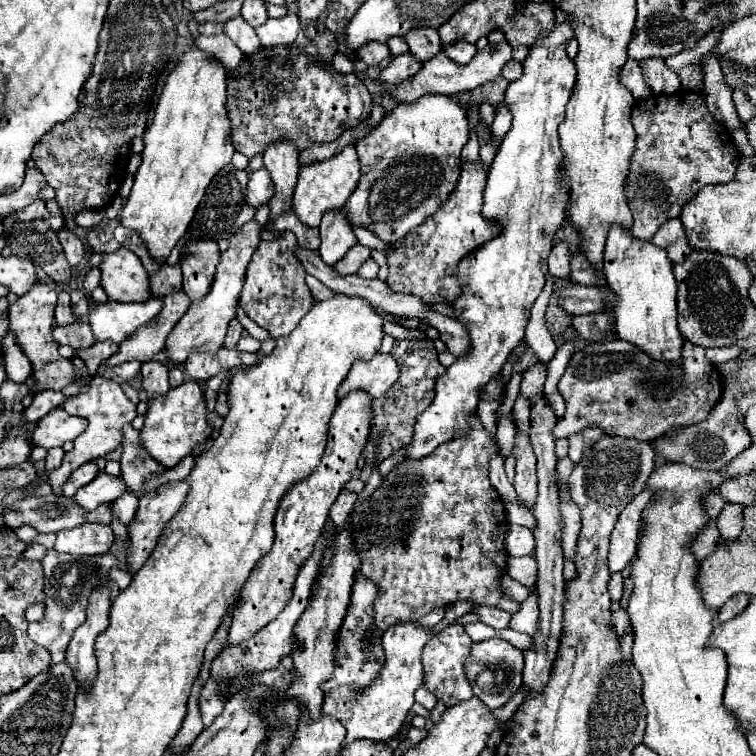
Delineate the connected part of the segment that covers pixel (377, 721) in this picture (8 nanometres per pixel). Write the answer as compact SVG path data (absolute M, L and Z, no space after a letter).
M396 622L382 634L382 644L386 652L386 662L374 684L366 692L350 692L350 688L336 688L326 694L322 712L338 718L346 728L344 744L350 744L360 738L374 742L384 742L396 736L414 704L414 692L424 684L422 668L422 650L436 636L434 628L420 626L418 622Z

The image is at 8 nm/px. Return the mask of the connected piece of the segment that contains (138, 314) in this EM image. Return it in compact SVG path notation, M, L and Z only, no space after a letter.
M108 300L94 304L88 314L88 322L96 340L112 340L120 344L136 328L150 322L162 310L162 300L148 300L146 304L118 304Z

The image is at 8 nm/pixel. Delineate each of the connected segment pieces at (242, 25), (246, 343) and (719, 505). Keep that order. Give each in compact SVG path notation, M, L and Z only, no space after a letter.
M236 16L236 18L228 20L224 32L226 32L226 36L232 38L232 42L234 42L244 54L248 54L248 52L254 54L256 50L262 48L260 40L258 40L258 36L256 36L256 30L250 28L250 26L246 24L246 20L242 20L242 16Z
M251 336L241 337L237 344L237 349L242 352L258 352L261 347L261 342Z
M714 492L714 494L710 494L710 496L704 500L704 504L706 504L706 510L708 510L710 518L718 518L718 514L720 514L720 510L724 508L726 502L718 496L718 492Z

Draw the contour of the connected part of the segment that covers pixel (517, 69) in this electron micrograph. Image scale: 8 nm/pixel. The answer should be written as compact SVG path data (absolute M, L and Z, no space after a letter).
M516 60L506 62L506 64L504 64L504 68L502 68L502 76L504 76L508 82L518 80L518 76L520 76L520 74L522 74L522 64L520 64L520 62L516 62Z

